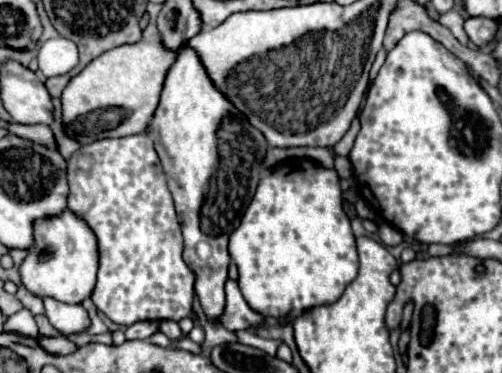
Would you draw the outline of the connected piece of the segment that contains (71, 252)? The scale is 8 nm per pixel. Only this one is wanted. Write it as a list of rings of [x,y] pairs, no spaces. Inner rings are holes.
[[[64,210],[62,216],[36,222],[34,238],[36,246],[28,250],[28,258],[20,264],[22,284],[36,296],[52,296],[66,304],[80,304],[84,298],[90,298],[96,284],[98,246],[88,224]]]

